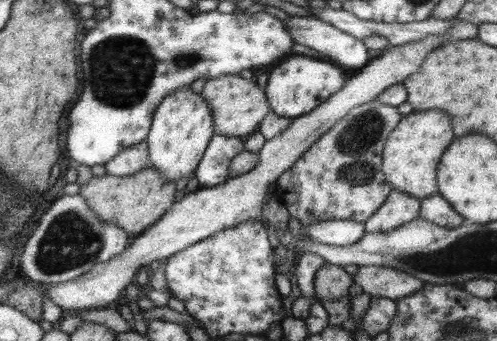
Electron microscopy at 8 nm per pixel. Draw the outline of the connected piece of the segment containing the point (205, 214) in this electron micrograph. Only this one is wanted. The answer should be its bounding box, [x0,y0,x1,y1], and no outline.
[38,17,478,314]

